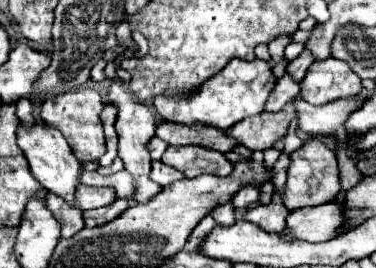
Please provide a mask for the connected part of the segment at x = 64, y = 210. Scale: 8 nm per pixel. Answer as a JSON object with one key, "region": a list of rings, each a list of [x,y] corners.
{"region":[[[46,192],[44,202],[46,202],[46,208],[50,208],[50,212],[54,214],[54,218],[58,220],[58,224],[62,226],[62,238],[70,238],[78,230],[84,228],[82,212],[80,210],[74,210],[66,200],[58,198],[56,194]]]}

